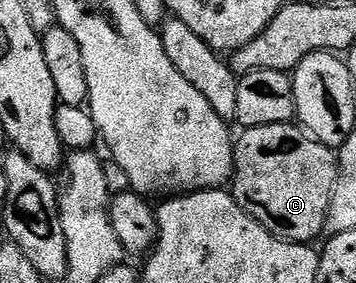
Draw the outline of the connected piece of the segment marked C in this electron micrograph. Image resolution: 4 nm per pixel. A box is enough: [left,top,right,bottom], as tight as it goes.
[232,122,338,244]

